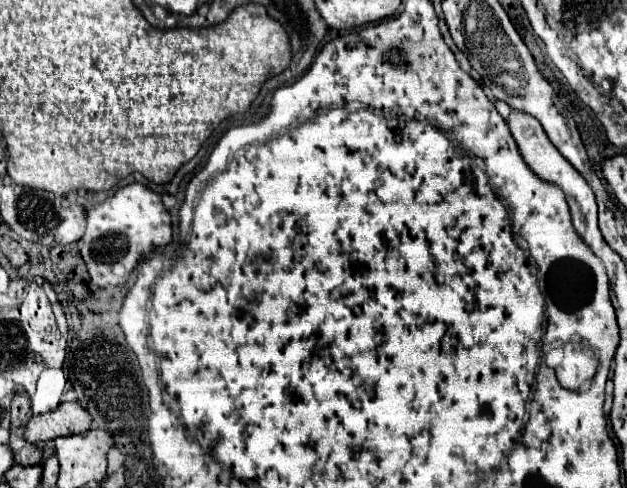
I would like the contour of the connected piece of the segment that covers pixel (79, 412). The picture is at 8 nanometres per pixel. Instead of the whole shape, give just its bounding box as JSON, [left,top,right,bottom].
[24,402,90,444]

